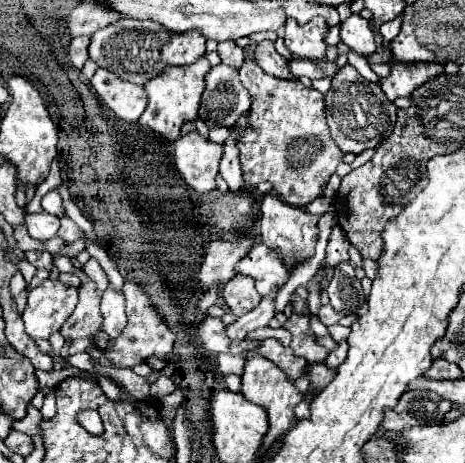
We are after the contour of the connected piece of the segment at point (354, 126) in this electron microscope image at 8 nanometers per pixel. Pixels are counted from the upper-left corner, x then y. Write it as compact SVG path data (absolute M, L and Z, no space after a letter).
M345 64L337 76L333 76L331 90L325 94L325 112L327 124L331 130L331 138L341 146L343 152L363 152L365 148L373 148L379 140L387 138L393 132L397 106L393 106L379 84L365 80L351 64Z

